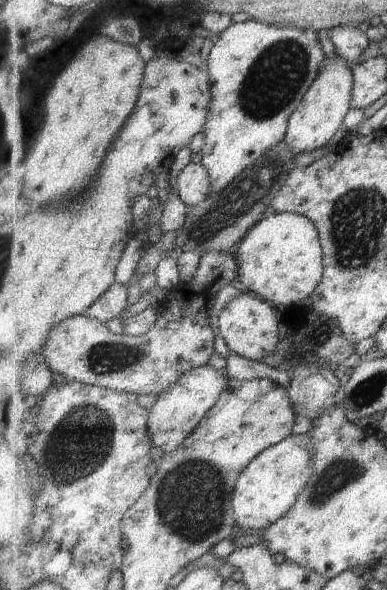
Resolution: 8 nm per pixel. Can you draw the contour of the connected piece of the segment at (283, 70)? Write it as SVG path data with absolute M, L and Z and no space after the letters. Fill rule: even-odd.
M248 19L229 26L215 42L208 65L213 101L204 127L205 145L200 161L208 169L214 193L228 188L245 168L260 162L263 154L284 141L293 112L297 111L309 88L316 83L327 60L318 33L315 29L296 25L264 24Z

